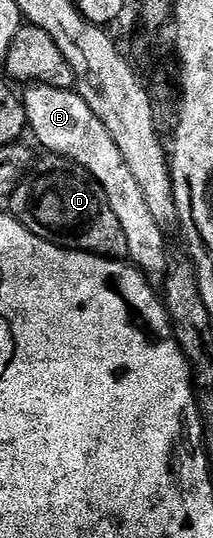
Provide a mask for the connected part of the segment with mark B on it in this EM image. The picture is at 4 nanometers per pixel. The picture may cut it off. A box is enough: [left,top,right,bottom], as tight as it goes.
[22,84,171,279]

